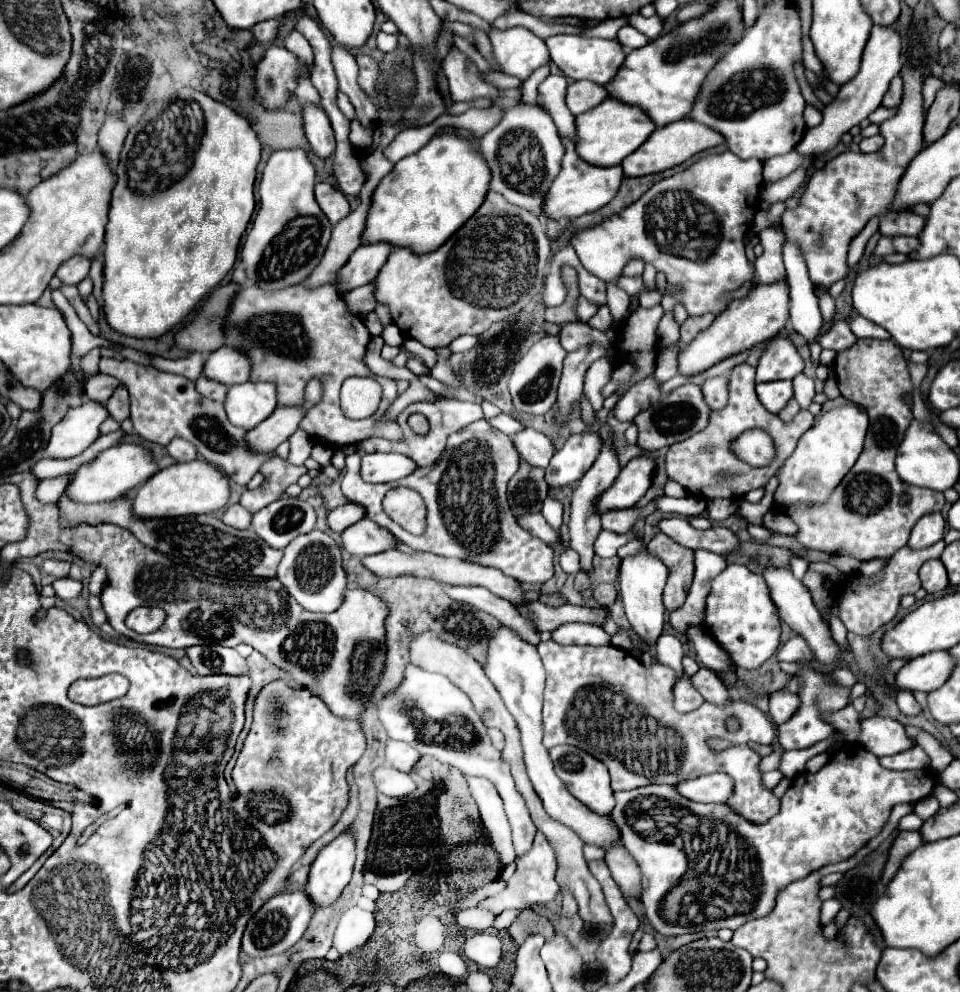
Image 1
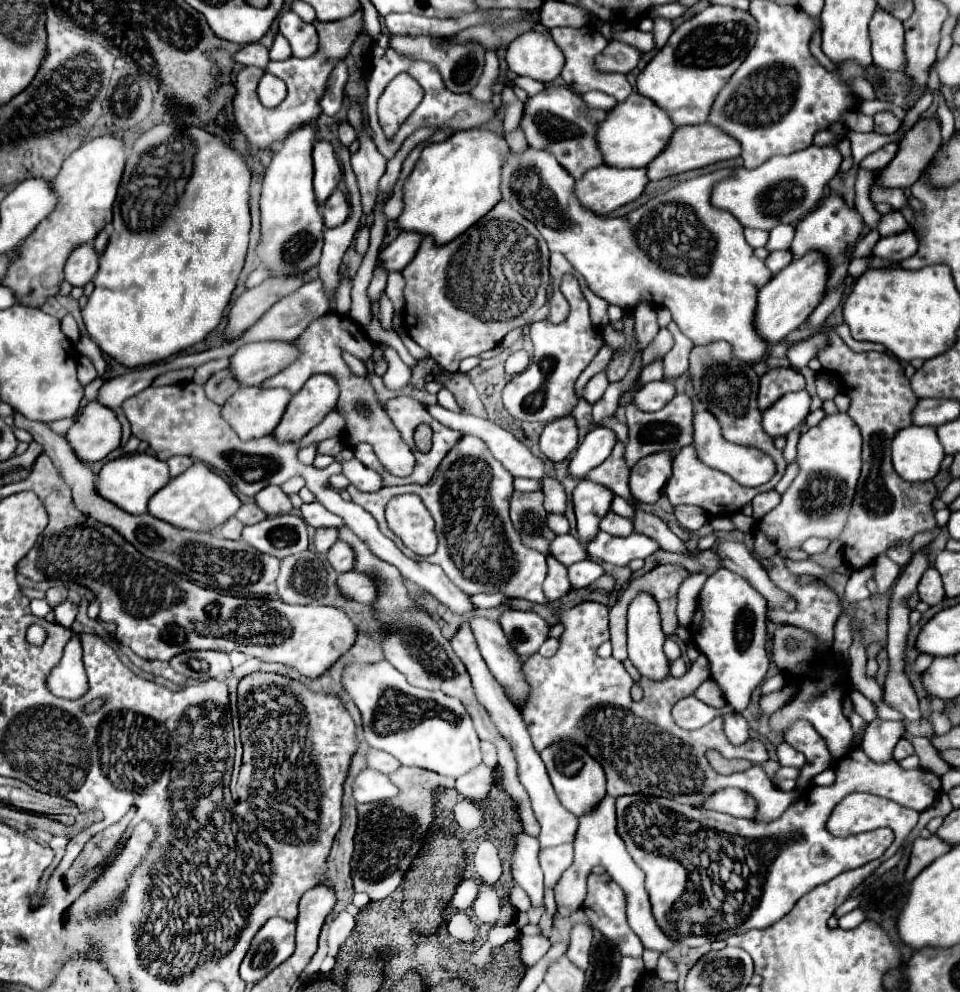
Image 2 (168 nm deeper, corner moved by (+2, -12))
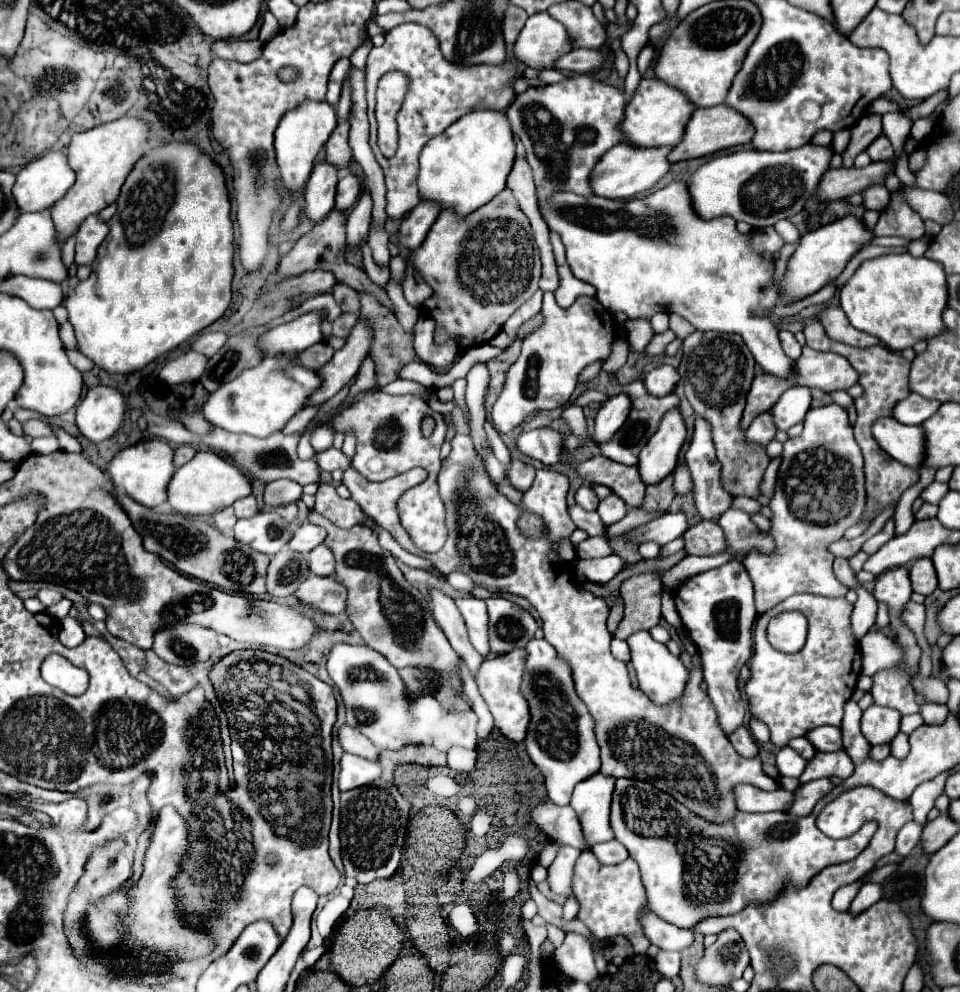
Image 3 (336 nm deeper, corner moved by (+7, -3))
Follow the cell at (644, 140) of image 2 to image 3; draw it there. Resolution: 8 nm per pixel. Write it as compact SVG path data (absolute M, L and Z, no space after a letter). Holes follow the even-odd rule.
M641 79L635 97L625 107L625 121L623 129L627 133L627 143L635 143L639 147L663 147L663 145L677 145L683 139L683 131L697 107L685 99L675 87L661 83L661 79Z

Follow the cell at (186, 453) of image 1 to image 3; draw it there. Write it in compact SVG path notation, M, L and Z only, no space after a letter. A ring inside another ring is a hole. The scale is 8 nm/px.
M179 445L179 447L175 449L175 467L181 467L181 465L185 465L187 461L191 461L195 453L197 453L197 449L195 449L193 445Z

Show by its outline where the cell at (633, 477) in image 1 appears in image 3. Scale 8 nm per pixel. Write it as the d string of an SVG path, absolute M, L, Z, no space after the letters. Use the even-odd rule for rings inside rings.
M669 411L669 415L661 419L661 427L639 455L639 473L647 485L663 481L677 467L685 437L687 425L681 411Z

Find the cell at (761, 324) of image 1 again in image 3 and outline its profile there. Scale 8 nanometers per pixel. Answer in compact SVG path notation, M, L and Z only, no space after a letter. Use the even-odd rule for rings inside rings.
M845 215L829 225L823 225L815 231L809 231L807 235L801 237L797 251L791 255L787 271L779 283L779 287L783 287L785 291L781 291L781 301L789 303L807 295L817 293L821 287L825 287L827 283L831 283L833 279L837 279L841 275L841 271L845 269L845 265L849 263L849 259L863 249L867 243L871 243L875 239L873 231L867 229L867 225L857 219L855 215Z

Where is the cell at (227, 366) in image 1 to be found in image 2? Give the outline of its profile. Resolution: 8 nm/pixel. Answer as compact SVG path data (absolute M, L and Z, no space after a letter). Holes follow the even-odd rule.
M280 340L274 342L250 342L242 344L228 360L230 374L240 386L260 386L266 378L274 376L290 360L294 360L296 350Z

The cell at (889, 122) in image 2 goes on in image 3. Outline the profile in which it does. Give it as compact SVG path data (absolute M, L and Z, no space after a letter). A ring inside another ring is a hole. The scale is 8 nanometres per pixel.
M881 115L863 117L851 129L851 141L843 151L843 167L853 167L853 159L881 135Z

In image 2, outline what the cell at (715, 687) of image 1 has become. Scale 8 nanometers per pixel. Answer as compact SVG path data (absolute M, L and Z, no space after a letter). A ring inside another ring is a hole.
M738 712L722 714L722 724L724 724L724 732L732 744L742 744L748 740L748 722Z

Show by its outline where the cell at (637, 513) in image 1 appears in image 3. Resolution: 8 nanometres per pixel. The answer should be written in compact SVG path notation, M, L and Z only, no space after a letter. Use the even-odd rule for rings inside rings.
M611 493L609 497L601 499L601 503L597 507L597 513L599 513L599 517L601 517L601 521L605 525L611 525L611 523L621 521L627 515L627 505L625 505L625 501L621 497Z

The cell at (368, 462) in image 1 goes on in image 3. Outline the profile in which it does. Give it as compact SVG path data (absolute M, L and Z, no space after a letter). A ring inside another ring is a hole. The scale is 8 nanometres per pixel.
M335 447L325 449L325 451L317 453L315 457L317 457L317 465L319 465L319 469L323 469L323 471L333 473L335 469L341 469L341 471L349 469L349 459L345 457L343 451L339 451L339 449L335 449Z

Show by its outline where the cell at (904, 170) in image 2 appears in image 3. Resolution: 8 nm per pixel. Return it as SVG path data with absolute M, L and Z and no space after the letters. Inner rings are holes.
M879 161L879 163L871 163L867 167L839 167L839 169L829 169L823 177L821 183L817 187L817 197L819 201L837 201L837 199L845 199L853 193L861 193L865 187L875 185L875 183L883 183L885 175L891 173L895 169L895 161Z

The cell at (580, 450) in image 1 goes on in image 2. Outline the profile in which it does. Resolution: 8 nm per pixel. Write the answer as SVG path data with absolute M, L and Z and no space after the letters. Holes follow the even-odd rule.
M602 426L588 432L580 442L580 446L574 450L574 454L570 456L568 474L576 480L586 478L590 470L600 466L610 456L612 446L616 442L614 436L616 434L610 428L602 428Z

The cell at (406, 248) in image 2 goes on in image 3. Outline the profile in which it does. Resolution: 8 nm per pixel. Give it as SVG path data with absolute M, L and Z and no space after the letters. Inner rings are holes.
M419 203L403 221L399 231L399 241L403 247L417 249L425 235L429 233L429 227L435 223L435 217L441 213L441 207L437 203Z

